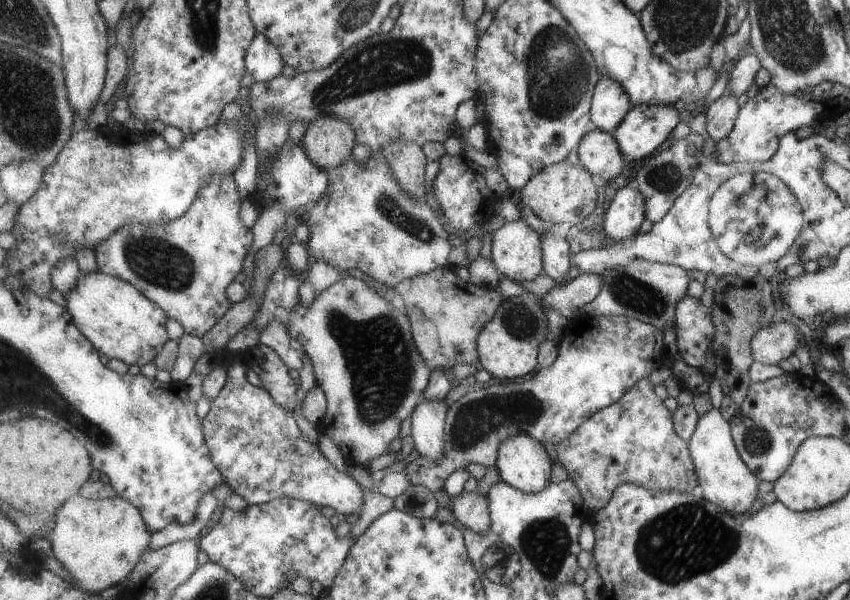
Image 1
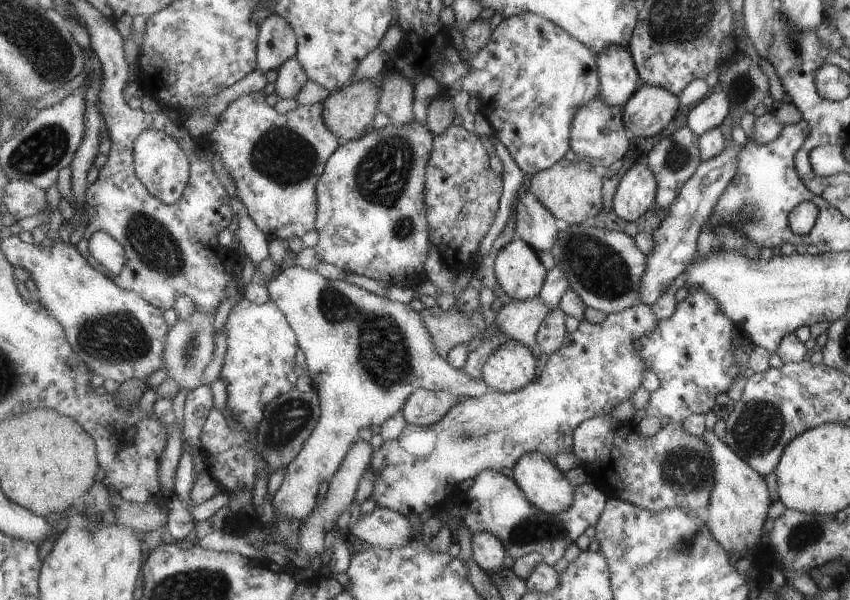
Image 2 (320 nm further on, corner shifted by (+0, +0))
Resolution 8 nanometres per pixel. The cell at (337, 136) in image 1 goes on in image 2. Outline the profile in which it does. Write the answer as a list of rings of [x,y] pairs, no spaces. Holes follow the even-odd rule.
[[[361,79],[348,83],[341,90],[331,92],[323,101],[324,121],[344,143],[351,139],[360,139],[374,129],[377,113],[380,110],[382,86],[372,79]]]

